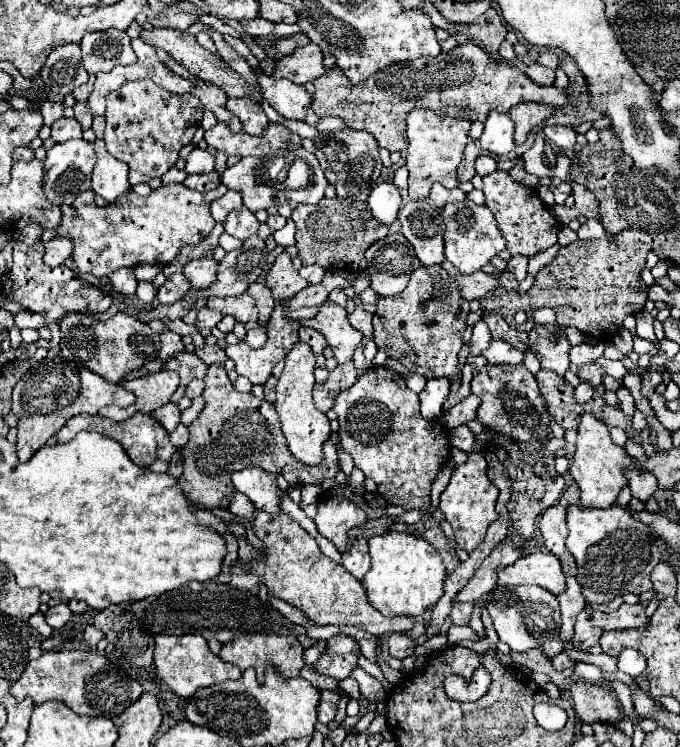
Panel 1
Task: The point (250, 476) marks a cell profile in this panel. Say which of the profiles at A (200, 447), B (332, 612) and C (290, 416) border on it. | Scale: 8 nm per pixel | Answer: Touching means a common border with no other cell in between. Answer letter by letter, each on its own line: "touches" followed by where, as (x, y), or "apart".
A: touches (249, 467)
B: touches (267, 511)
C: apart

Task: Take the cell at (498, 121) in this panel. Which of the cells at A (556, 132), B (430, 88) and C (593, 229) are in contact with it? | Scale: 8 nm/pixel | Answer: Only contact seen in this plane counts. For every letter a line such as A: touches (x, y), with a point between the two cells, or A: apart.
A: apart
B: touches (496, 111)
C: apart

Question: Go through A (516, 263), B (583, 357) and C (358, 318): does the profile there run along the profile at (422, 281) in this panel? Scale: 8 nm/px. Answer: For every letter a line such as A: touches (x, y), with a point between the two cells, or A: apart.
A: apart
B: apart
C: touches (373, 327)

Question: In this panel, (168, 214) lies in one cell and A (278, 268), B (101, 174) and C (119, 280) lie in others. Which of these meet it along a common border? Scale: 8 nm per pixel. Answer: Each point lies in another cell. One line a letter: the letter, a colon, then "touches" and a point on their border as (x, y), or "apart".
A: apart
B: touches (120, 196)
C: touches (120, 267)

